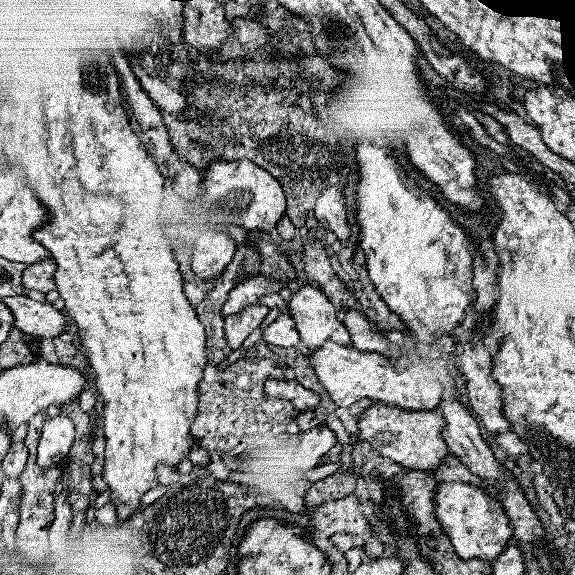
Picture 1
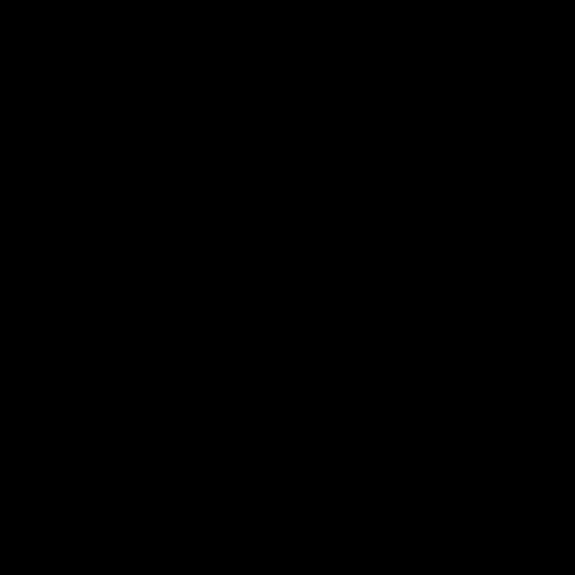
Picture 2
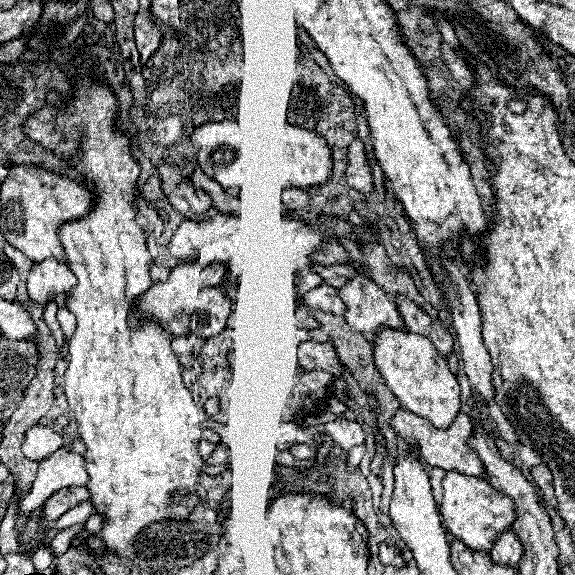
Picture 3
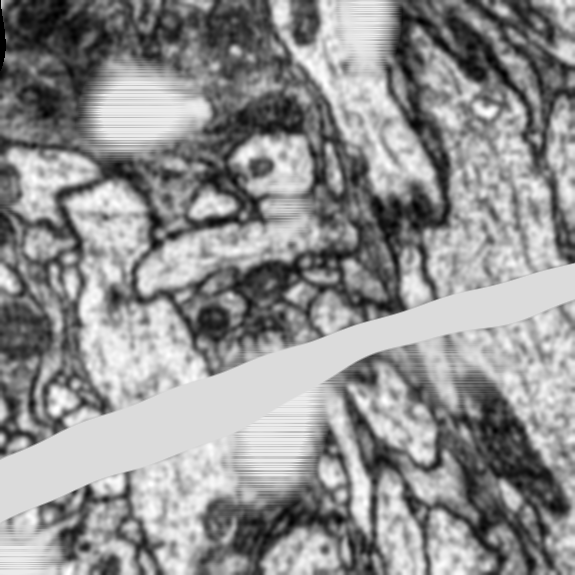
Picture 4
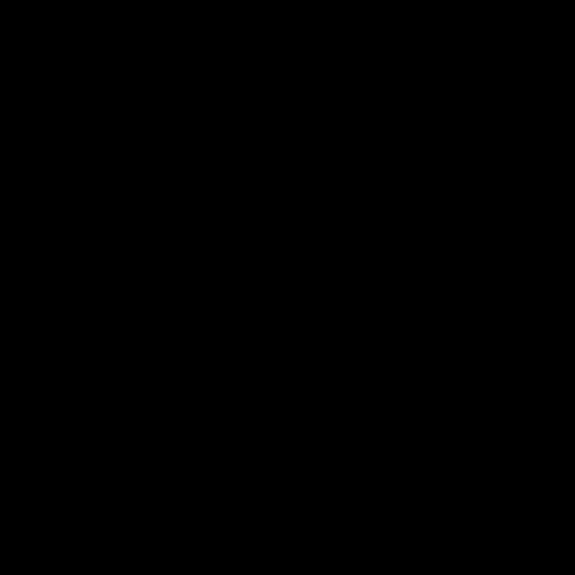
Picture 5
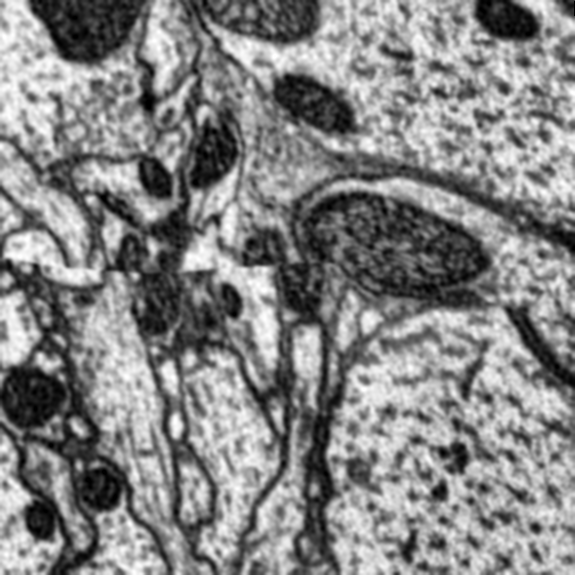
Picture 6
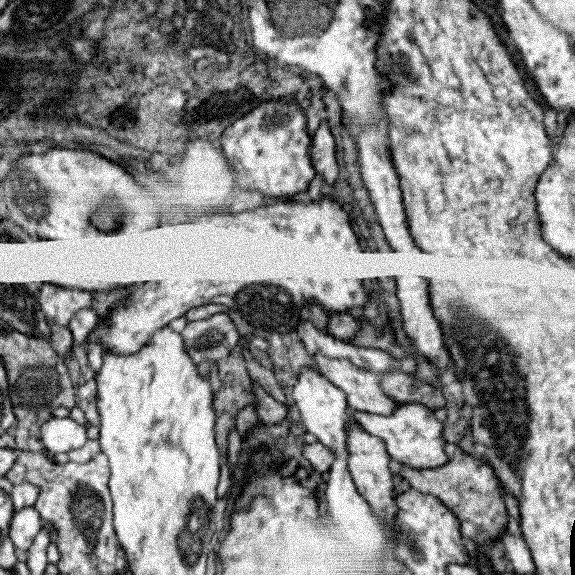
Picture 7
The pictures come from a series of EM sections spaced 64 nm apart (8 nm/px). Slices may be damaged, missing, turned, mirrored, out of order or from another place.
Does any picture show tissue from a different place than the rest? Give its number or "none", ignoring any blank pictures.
6

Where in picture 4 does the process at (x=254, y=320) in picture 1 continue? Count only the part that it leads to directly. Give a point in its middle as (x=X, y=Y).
(x=221, y=315)

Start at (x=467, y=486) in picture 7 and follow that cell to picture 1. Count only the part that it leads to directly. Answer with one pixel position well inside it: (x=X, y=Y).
(x=410, y=438)

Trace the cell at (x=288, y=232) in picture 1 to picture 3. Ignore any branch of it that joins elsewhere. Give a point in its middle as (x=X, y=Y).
(x=293, y=199)

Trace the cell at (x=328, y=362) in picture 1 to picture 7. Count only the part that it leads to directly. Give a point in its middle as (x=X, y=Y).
(x=413, y=441)

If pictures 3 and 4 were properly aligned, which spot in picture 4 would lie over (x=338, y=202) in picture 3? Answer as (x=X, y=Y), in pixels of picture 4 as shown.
(x=318, y=206)

